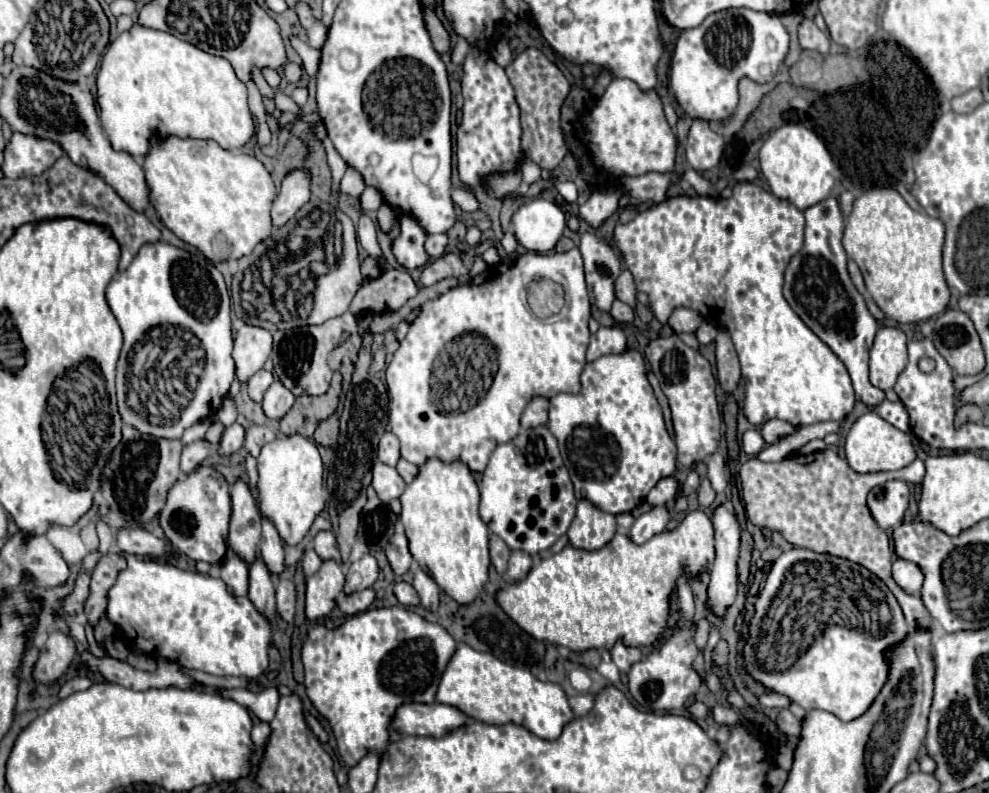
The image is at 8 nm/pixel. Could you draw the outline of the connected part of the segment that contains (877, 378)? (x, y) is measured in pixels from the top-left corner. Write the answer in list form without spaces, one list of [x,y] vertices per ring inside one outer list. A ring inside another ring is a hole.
[[[881,327],[869,359],[869,379],[879,389],[891,389],[907,365],[907,337],[897,327]]]

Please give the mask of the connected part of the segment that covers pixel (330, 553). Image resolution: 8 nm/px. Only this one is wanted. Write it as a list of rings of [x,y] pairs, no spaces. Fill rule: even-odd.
[[[319,531],[313,539],[313,549],[317,551],[317,555],[321,559],[335,559],[335,561],[341,561],[341,555],[339,555],[339,547],[337,547],[337,541],[335,541],[335,535],[331,531]]]

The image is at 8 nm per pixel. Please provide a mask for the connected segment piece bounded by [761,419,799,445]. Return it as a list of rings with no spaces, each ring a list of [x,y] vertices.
[[[771,419],[771,421],[767,421],[767,423],[763,425],[761,435],[763,435],[763,439],[767,441],[767,445],[771,445],[771,443],[777,443],[779,439],[783,439],[783,437],[787,437],[787,435],[795,433],[797,429],[799,429],[799,427],[795,427],[795,425],[787,423],[787,421]]]

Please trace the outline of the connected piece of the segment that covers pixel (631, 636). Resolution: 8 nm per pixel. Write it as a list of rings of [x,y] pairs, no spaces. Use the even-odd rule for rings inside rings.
[[[691,511],[677,529],[659,533],[643,545],[635,545],[623,533],[617,533],[597,551],[567,545],[561,553],[537,563],[525,579],[499,589],[497,605],[537,641],[553,641],[571,651],[611,649],[619,637],[625,645],[633,647],[653,645],[665,631],[669,613],[667,597],[677,583],[681,565],[691,575],[709,567],[713,559],[711,519],[701,511]],[[535,571],[543,573],[543,579],[535,577]]]

